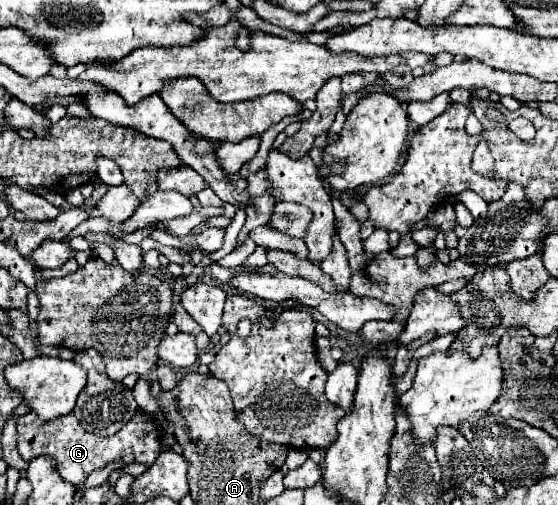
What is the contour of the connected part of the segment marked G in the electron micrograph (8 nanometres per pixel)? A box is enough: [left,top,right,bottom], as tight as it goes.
[17,411,163,487]

